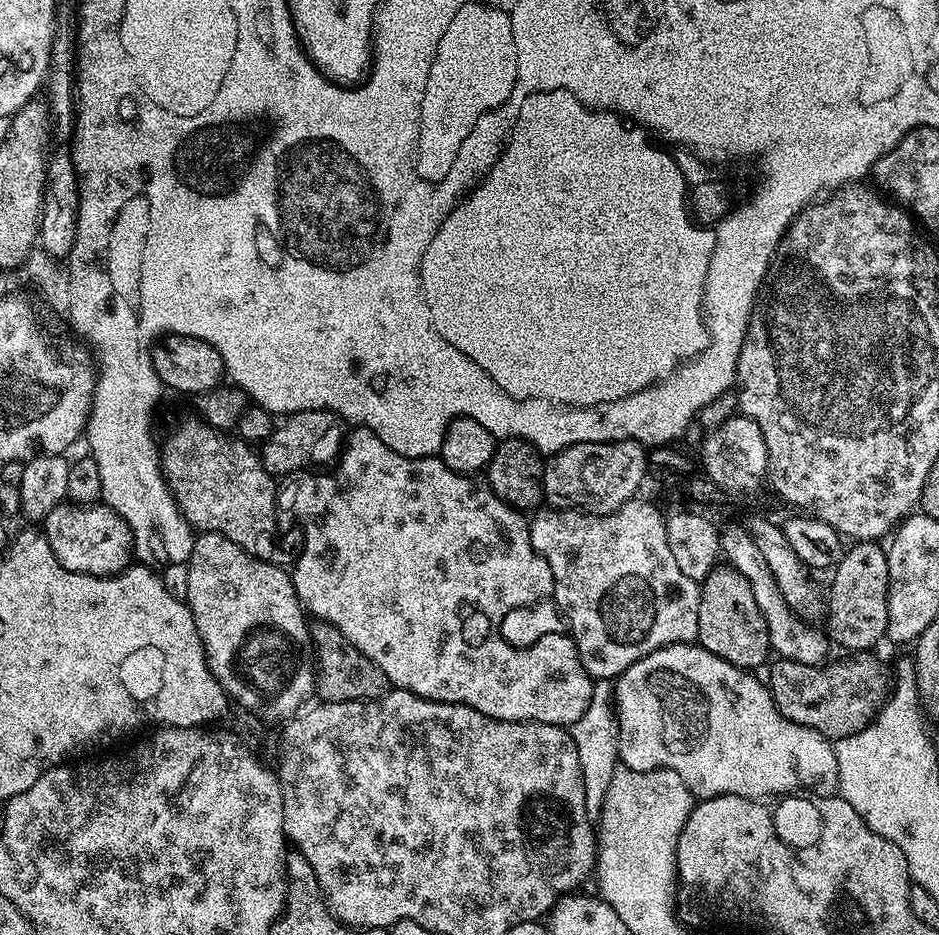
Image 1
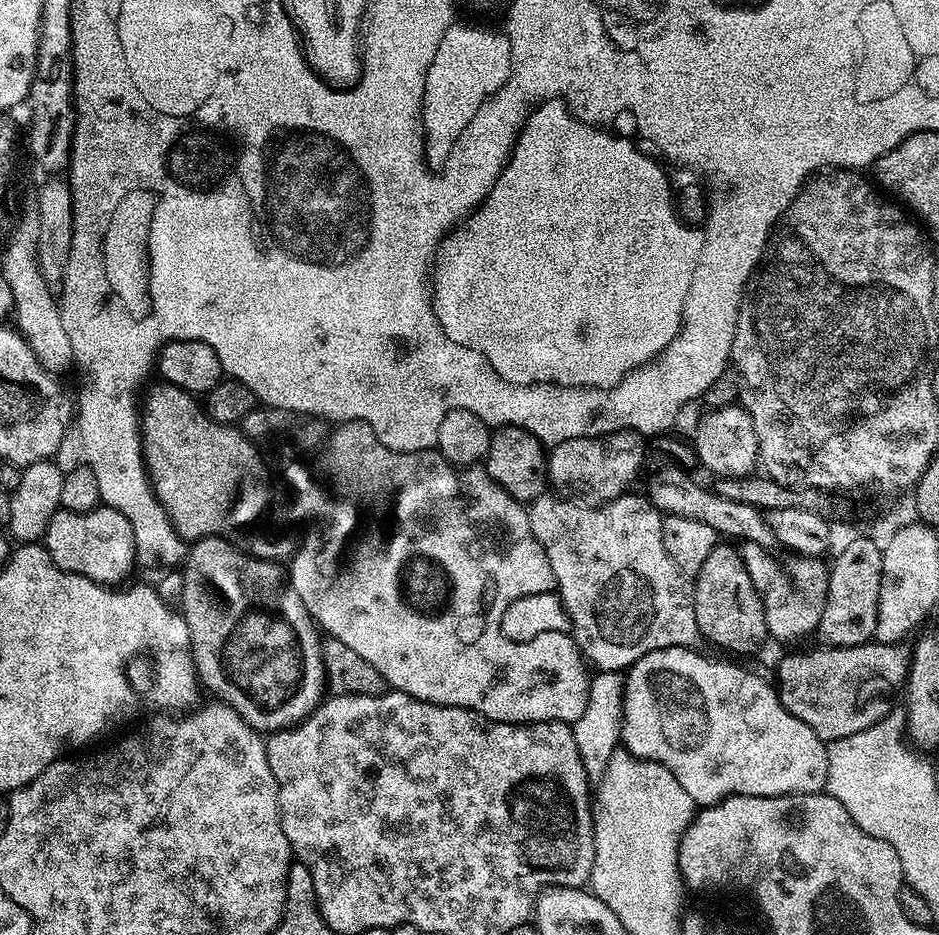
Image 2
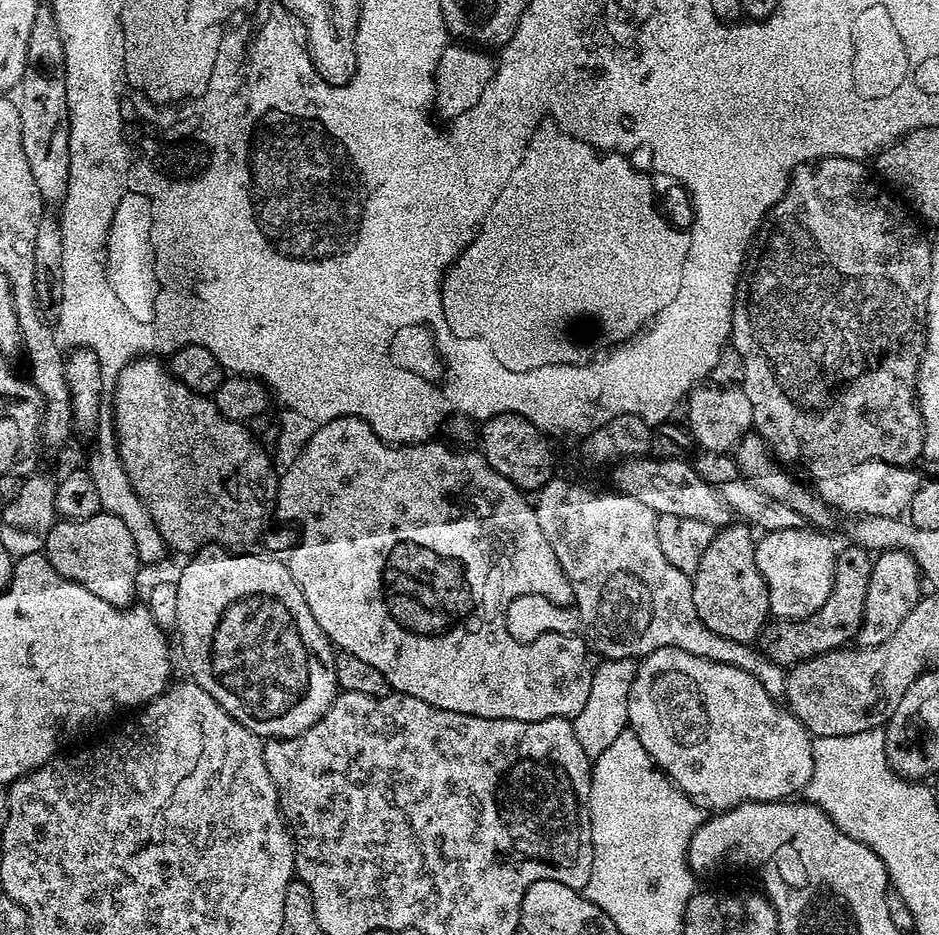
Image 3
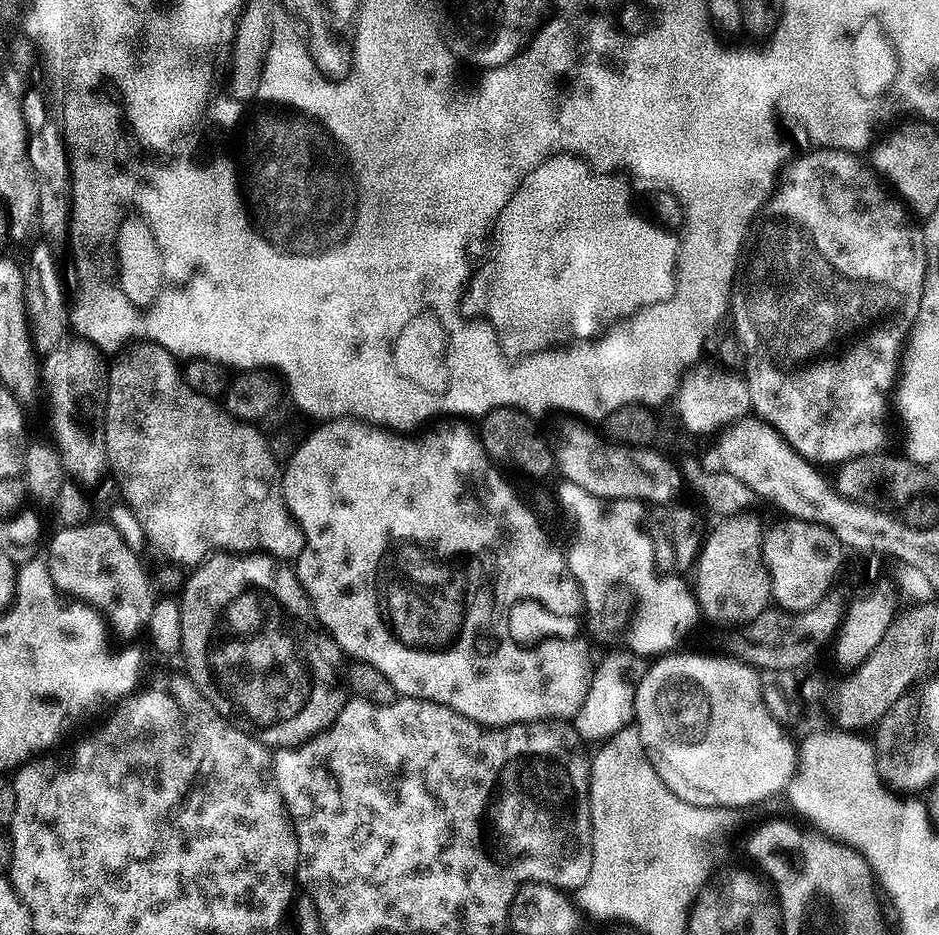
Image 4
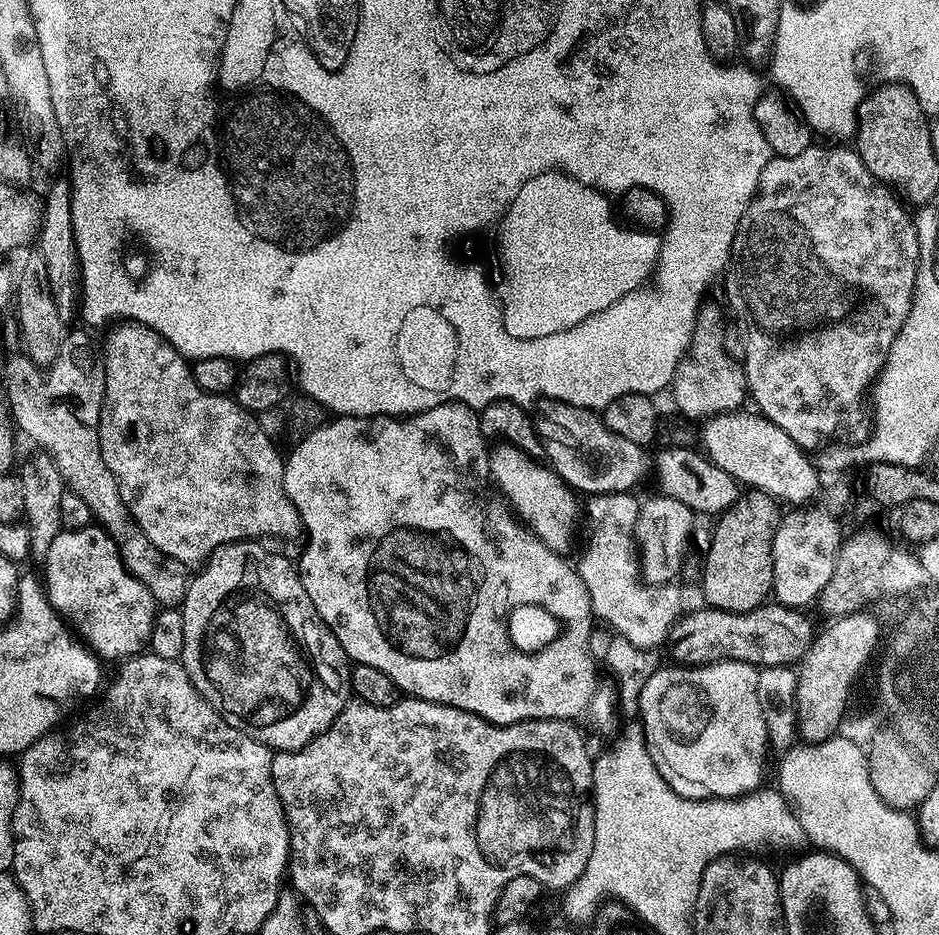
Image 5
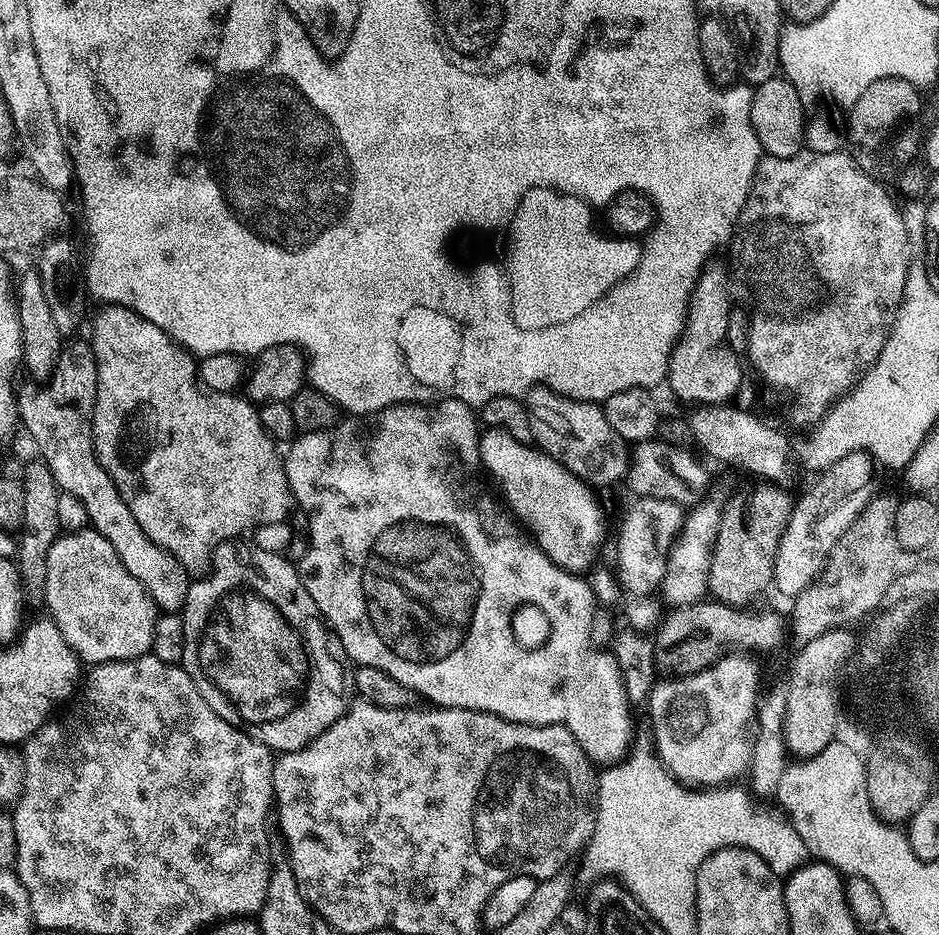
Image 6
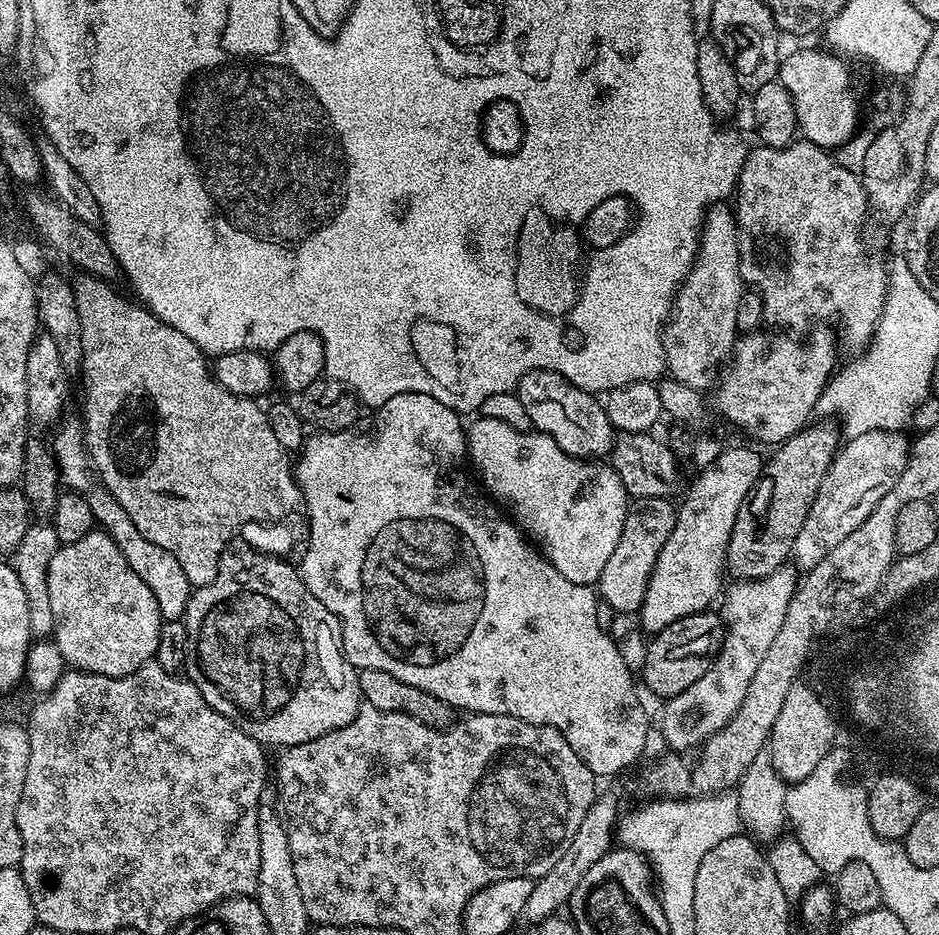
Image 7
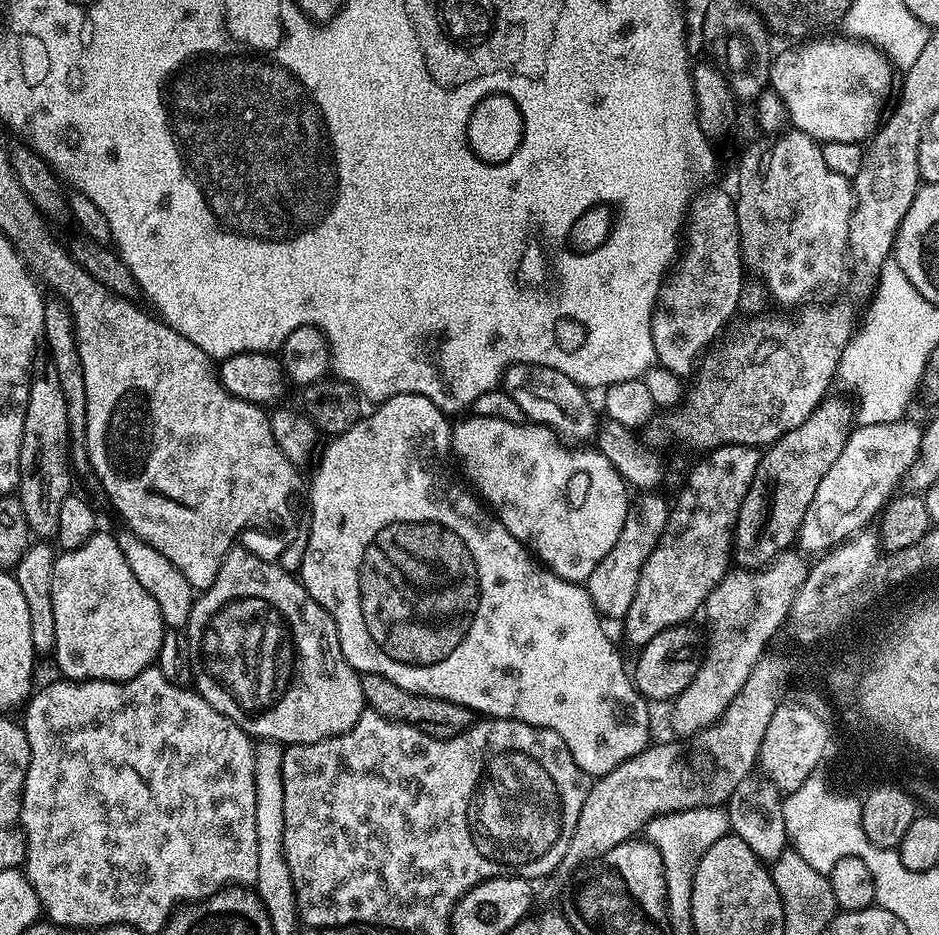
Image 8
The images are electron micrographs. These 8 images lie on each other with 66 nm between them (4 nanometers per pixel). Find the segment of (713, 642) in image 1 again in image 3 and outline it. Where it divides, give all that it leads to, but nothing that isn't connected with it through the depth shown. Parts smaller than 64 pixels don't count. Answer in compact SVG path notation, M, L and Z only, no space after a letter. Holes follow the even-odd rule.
M733 522L727 528L721 528L710 542L706 554L702 554L702 562L695 576L691 577L694 594L694 610L698 610L698 618L714 634L738 644L746 644L756 639L765 631L764 619L769 619L768 587L758 570L756 561L757 537L752 536L753 529L744 522Z

